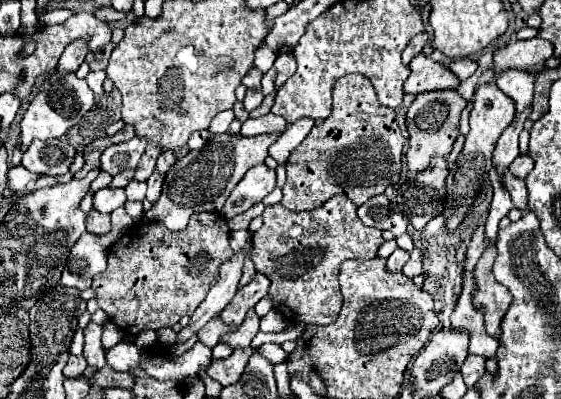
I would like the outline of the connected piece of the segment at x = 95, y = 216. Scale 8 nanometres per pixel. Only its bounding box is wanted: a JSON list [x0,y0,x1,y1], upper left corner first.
[87,210,109,234]

